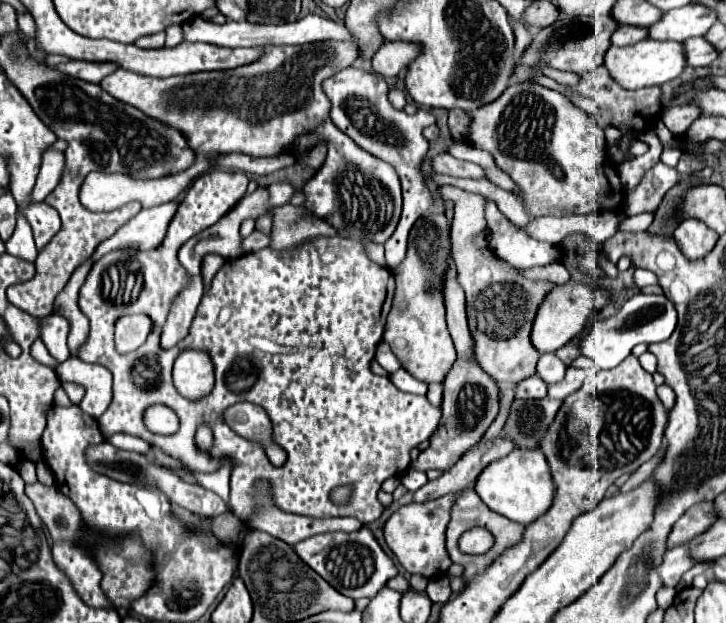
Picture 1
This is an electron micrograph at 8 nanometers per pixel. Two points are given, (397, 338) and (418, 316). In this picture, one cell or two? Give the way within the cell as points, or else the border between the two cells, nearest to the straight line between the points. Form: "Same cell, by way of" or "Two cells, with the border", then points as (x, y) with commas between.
Same cell, by way of (409, 313)

